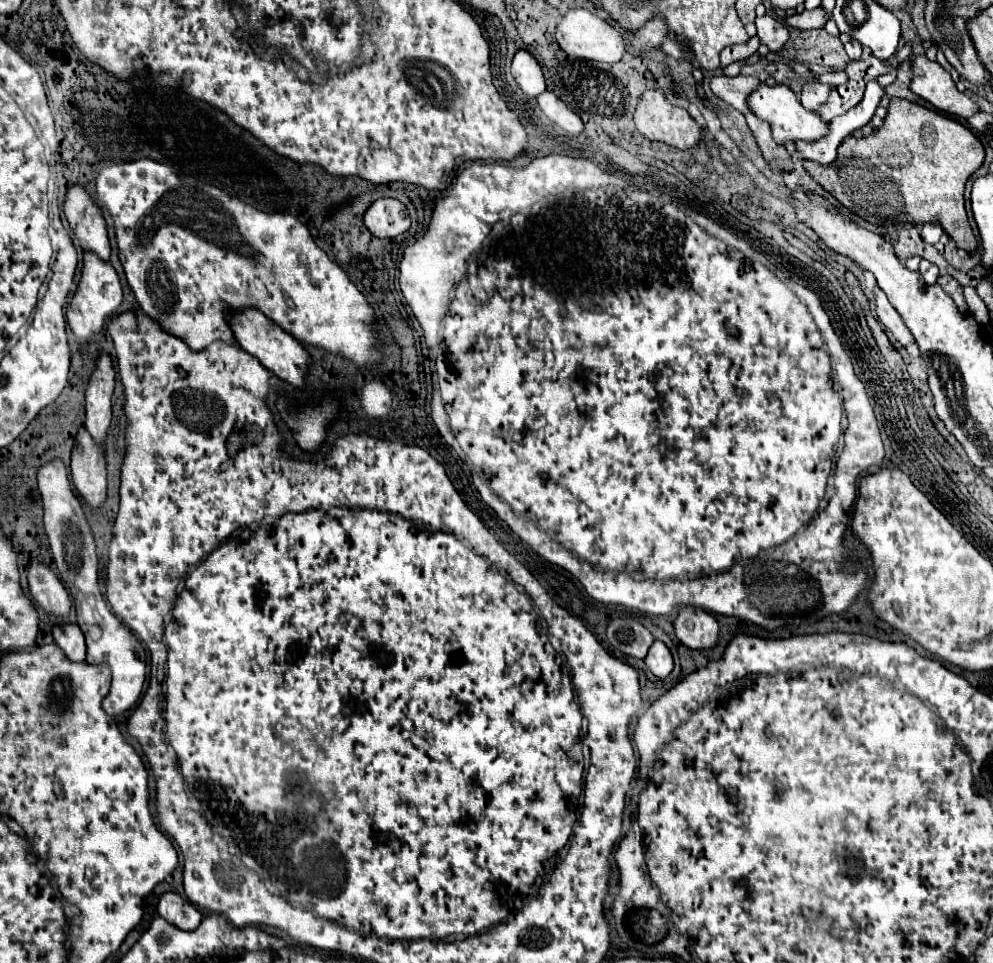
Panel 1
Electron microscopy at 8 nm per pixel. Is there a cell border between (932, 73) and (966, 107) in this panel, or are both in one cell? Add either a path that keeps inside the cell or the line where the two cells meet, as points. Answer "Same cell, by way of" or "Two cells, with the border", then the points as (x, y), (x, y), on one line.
Same cell, by way of (941, 99)

